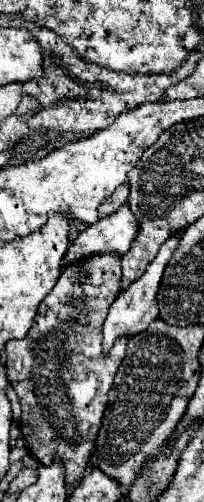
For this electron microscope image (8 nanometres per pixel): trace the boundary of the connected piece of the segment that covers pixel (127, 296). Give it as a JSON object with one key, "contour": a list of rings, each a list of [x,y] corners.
{"contour":[[[174,235],[170,237],[158,251],[156,259],[146,267],[146,273],[136,281],[136,283],[130,283],[130,287],[126,291],[122,291],[118,295],[118,299],[112,303],[110,311],[108,311],[108,317],[104,321],[104,341],[102,341],[102,351],[104,355],[112,349],[114,341],[118,337],[132,337],[144,329],[148,329],[148,325],[152,321],[158,319],[158,305],[156,305],[156,293],[158,293],[158,287],[160,287],[160,279],[162,279],[162,273],[164,273],[164,267],[166,263],[170,261],[174,249],[178,247],[178,241],[180,241],[180,235]]]}

